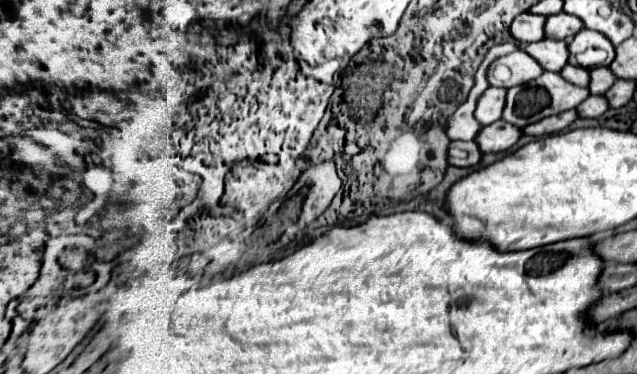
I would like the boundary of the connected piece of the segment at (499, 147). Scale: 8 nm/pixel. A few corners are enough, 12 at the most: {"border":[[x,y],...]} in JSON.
{"border":[[495,121],[475,137],[481,153],[513,147],[523,133],[519,127]]}

